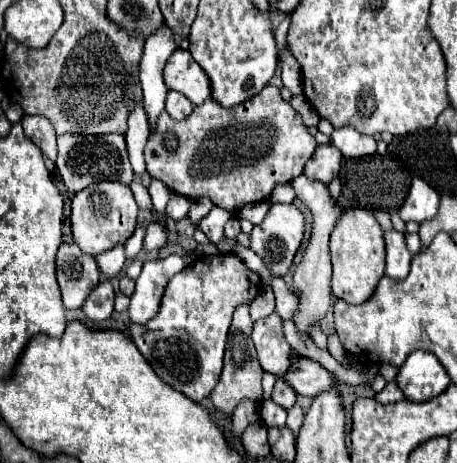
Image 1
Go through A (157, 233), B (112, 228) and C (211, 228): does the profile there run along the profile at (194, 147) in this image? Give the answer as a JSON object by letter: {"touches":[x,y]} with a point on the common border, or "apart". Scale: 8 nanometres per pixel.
{"A":"apart","B":"apart","C":{"touches":[225,209]}}

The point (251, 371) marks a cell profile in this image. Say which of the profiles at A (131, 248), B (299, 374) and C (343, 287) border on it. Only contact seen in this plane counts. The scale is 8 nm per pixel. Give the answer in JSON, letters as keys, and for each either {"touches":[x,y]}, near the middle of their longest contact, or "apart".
{"A":"apart","B":"apart","C":"apart"}

